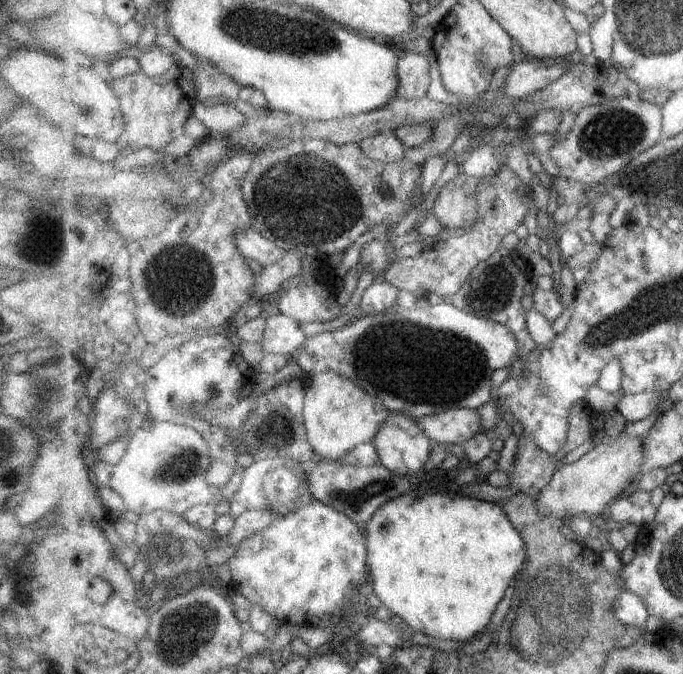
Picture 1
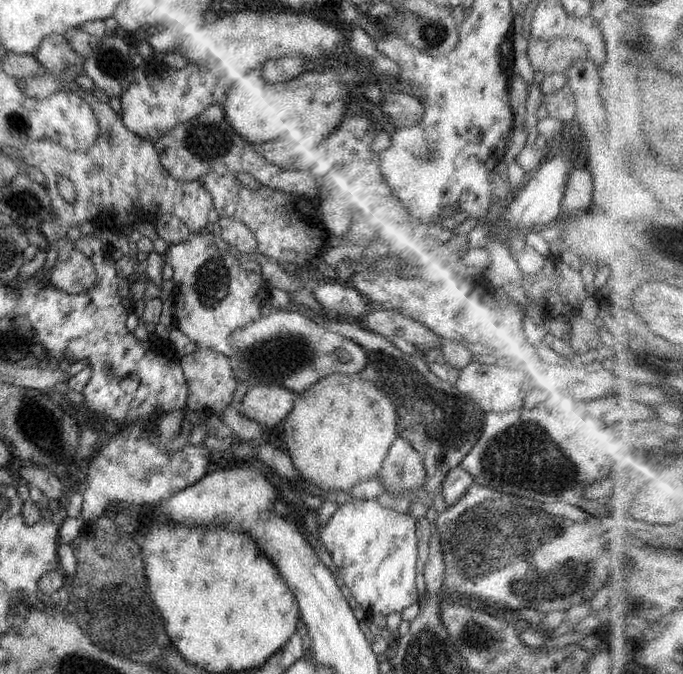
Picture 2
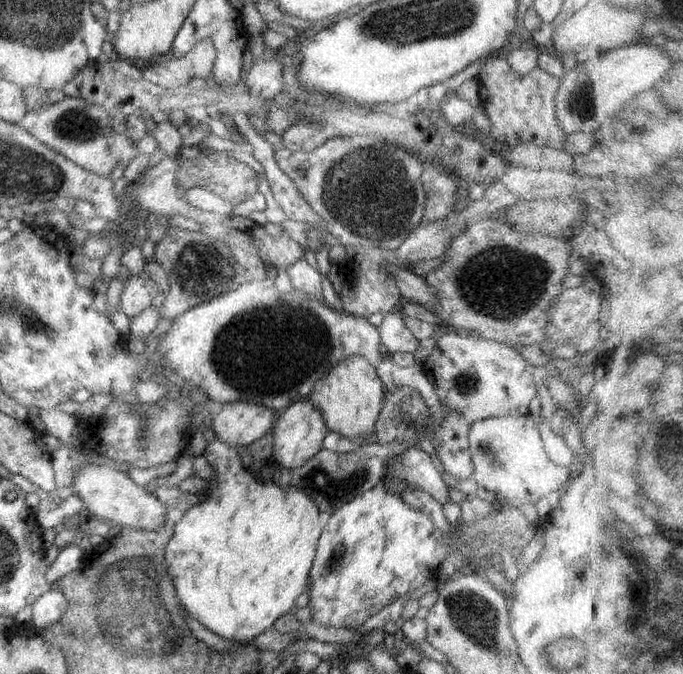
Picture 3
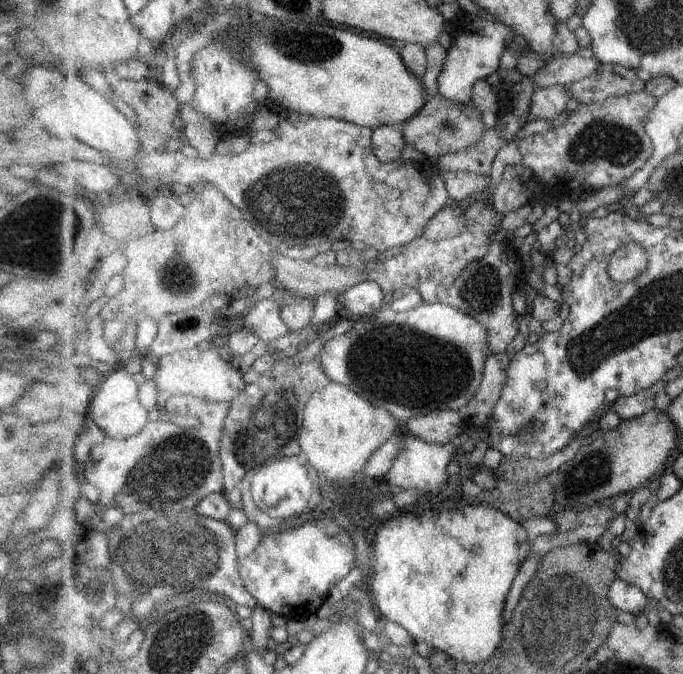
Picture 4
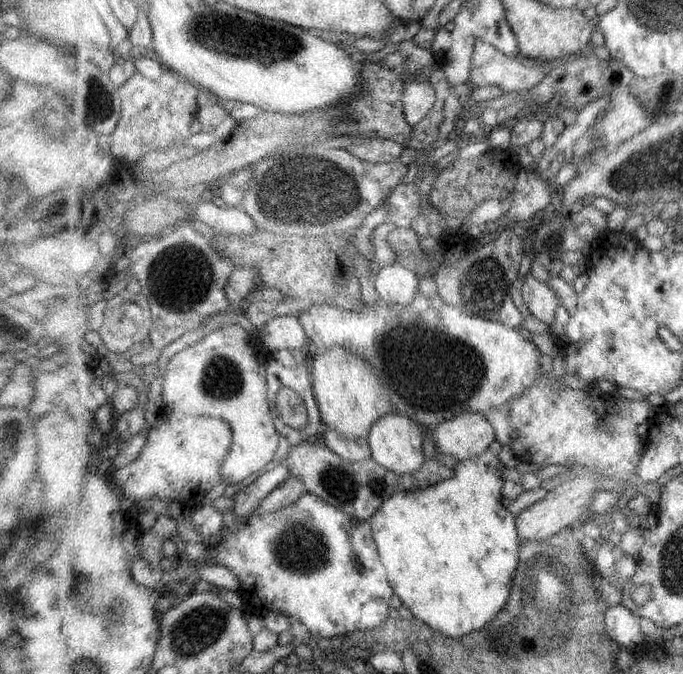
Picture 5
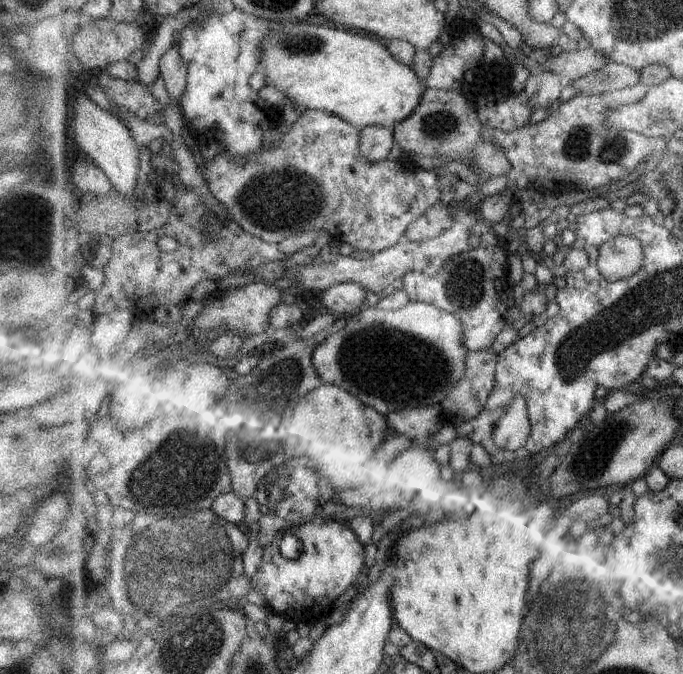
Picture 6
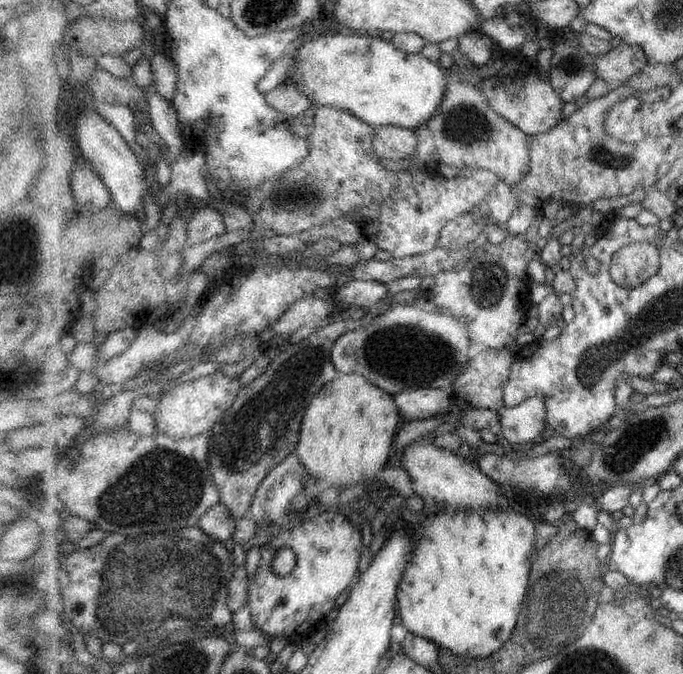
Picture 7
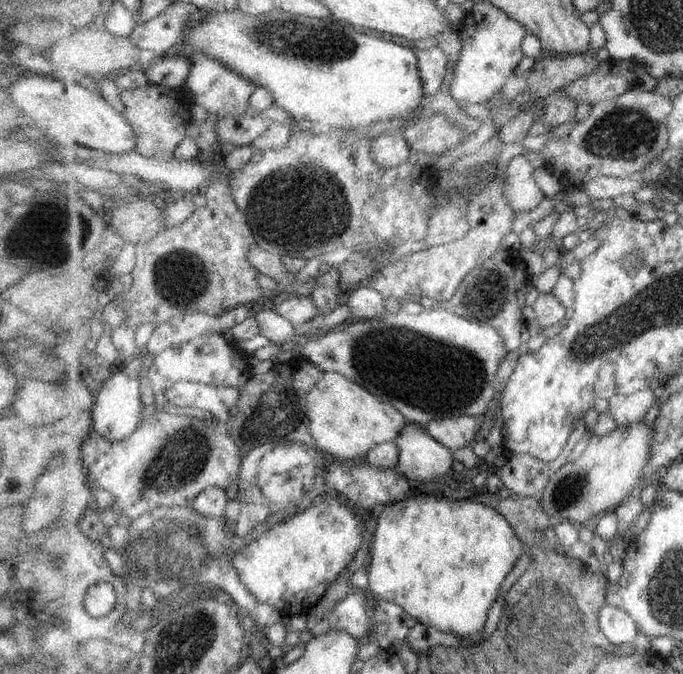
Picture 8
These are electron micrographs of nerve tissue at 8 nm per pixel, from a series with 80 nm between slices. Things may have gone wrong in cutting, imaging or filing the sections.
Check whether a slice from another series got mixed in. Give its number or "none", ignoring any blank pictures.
none

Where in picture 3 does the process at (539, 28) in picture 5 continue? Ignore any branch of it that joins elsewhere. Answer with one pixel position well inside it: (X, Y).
(142, 31)

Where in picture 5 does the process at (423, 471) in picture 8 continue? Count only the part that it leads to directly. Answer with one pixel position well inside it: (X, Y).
(397, 445)

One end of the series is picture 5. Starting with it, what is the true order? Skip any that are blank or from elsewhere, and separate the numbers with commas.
5, 3, 1, 8, 4, 6, 7, 2

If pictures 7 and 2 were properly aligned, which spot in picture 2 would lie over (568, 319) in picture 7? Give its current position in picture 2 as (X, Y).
(133, 322)

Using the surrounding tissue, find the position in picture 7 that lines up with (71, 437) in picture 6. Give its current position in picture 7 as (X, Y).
(42, 462)

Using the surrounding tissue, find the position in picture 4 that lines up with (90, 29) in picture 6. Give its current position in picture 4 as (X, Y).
(100, 33)

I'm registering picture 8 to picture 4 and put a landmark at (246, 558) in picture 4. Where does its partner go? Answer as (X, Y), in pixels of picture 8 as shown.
(247, 554)

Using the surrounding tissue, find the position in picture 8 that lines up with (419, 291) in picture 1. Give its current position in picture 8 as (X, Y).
(415, 298)

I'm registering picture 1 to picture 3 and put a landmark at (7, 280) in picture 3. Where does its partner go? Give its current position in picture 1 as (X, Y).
(664, 275)

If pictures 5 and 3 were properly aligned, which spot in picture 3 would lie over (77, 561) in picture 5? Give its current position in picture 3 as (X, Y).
(585, 547)

